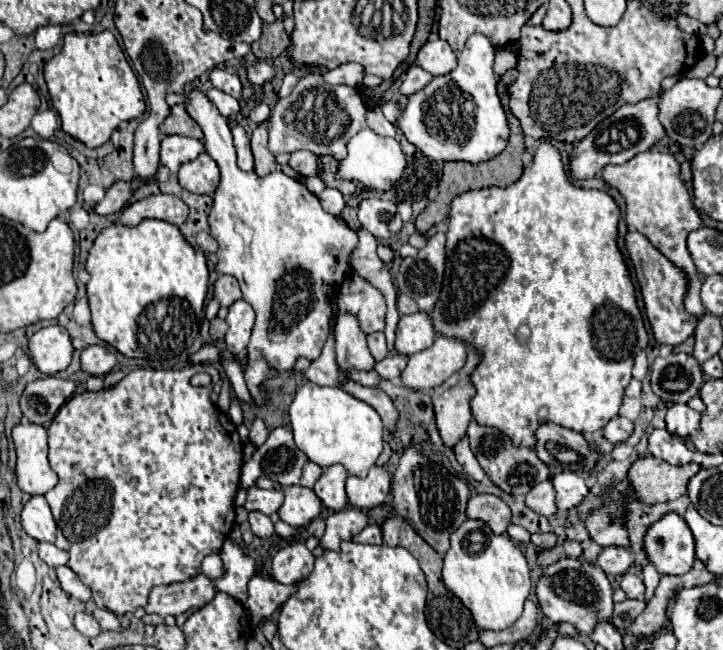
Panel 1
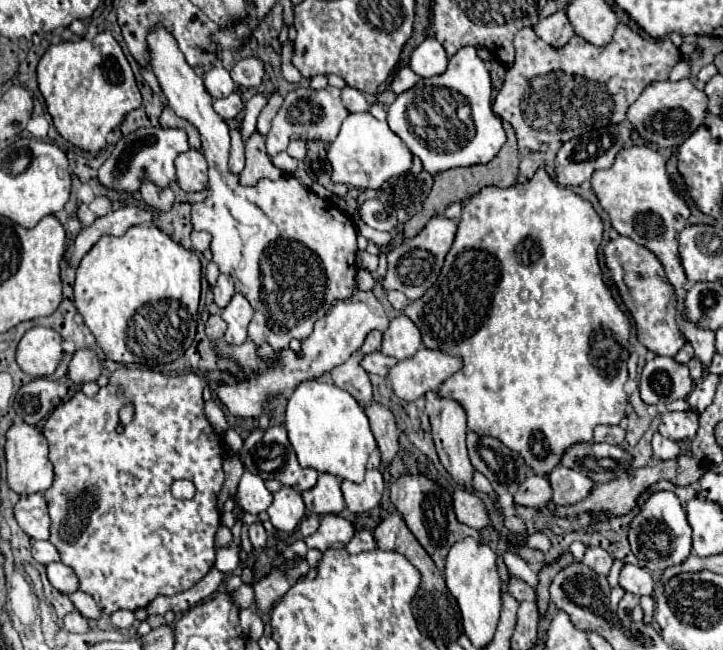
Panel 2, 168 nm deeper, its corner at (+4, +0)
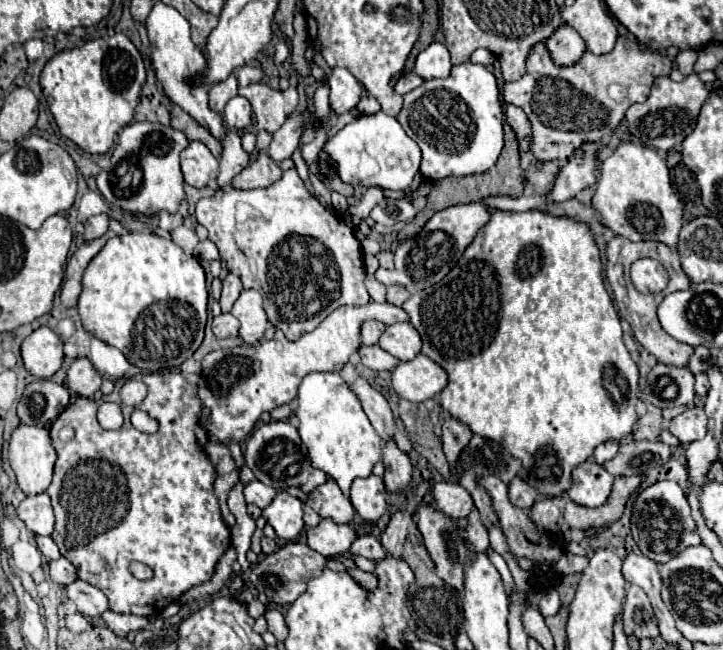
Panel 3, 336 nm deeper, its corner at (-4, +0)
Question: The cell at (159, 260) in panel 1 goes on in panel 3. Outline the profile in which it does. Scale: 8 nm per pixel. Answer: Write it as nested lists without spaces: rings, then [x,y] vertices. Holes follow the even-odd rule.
[[[126,233],[108,239],[86,267],[78,313],[88,333],[118,347],[132,365],[162,371],[182,365],[200,347],[206,301],[206,277],[198,259],[154,233]]]

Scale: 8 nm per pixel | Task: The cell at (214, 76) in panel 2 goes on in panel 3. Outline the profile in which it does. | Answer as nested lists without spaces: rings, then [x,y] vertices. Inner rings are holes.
[[[230,75],[226,81],[220,81],[210,87],[210,109],[216,113],[222,113],[228,99],[232,99],[238,91],[238,79]]]

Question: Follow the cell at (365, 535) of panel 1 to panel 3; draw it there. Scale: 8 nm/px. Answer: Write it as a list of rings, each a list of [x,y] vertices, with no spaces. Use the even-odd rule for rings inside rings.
[[[372,535],[358,537],[358,539],[352,543],[350,553],[352,553],[352,555],[366,557],[366,559],[372,559],[372,561],[382,561],[382,559],[386,557],[386,551],[384,551],[382,543],[380,543],[378,539],[374,539]]]

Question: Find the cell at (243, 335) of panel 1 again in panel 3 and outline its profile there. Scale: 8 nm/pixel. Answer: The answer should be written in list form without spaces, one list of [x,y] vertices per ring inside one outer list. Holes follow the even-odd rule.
[[[254,289],[242,291],[238,301],[232,307],[232,315],[240,321],[240,337],[242,341],[254,345],[264,337],[268,317],[262,307],[262,295]]]

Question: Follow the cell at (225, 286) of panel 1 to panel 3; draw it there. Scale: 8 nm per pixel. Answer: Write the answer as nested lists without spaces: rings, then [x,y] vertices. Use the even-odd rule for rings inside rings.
[[[228,275],[224,281],[222,281],[222,297],[220,297],[220,305],[222,305],[222,311],[226,313],[226,311],[230,311],[232,309],[232,305],[234,305],[234,301],[238,299],[238,295],[240,295],[240,291],[244,289],[242,287],[242,281],[236,277],[236,275]]]

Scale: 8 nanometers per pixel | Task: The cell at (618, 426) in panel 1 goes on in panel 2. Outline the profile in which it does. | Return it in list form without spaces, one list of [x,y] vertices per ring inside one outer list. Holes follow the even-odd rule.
[[[598,425],[594,429],[594,441],[596,443],[610,443],[620,445],[626,437],[626,431],[620,425]]]

